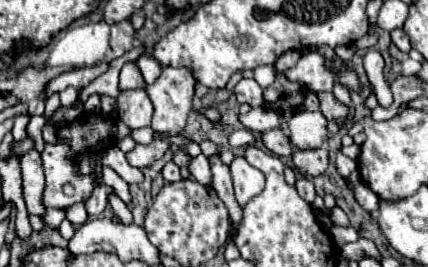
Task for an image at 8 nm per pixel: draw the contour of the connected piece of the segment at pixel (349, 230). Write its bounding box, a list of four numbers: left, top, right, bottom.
[330,225,359,247]

